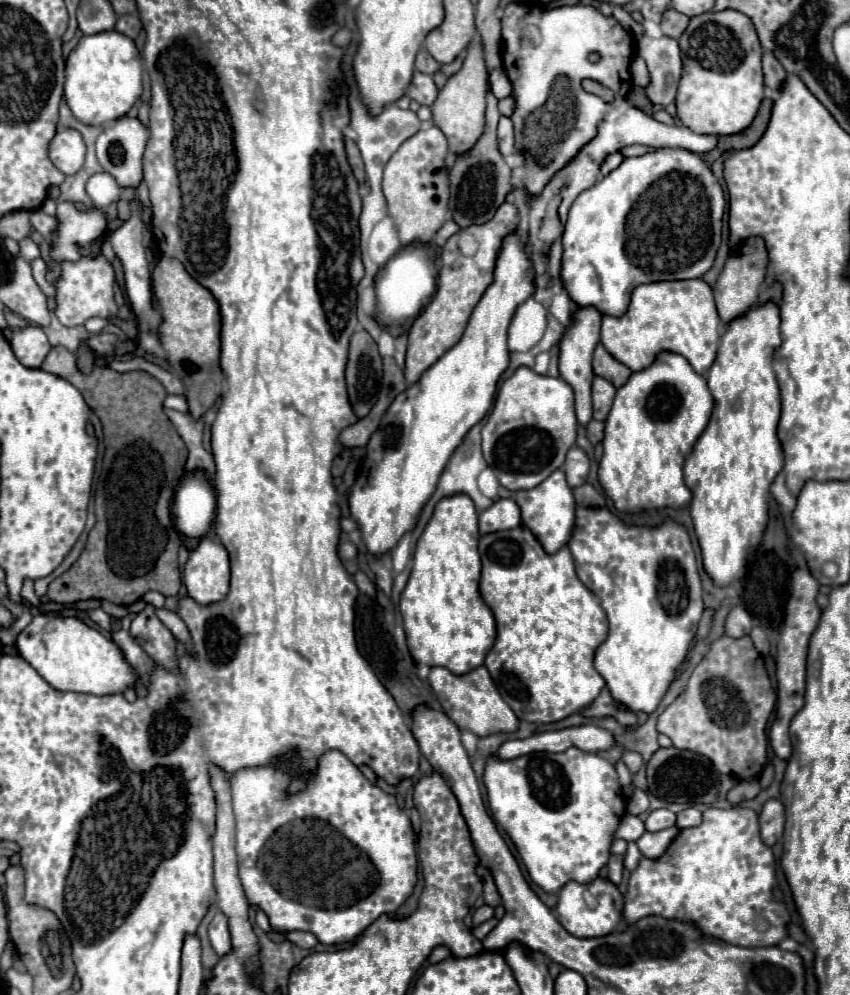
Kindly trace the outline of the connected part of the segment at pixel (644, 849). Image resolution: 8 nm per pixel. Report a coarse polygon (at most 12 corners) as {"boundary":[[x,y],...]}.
{"boundary":[[669,827],[657,833],[645,831],[637,839],[639,851],[657,859],[673,837],[677,827]]}

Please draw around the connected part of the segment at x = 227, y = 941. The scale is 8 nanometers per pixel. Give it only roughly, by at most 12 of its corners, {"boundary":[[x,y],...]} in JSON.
{"boundary":[[217,913],[209,925],[209,941],[221,957],[231,949],[227,917]]}

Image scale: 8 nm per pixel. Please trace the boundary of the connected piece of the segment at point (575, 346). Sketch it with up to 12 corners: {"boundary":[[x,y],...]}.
{"boundary":[[579,307],[559,341],[559,373],[581,425],[591,419],[601,313]]}

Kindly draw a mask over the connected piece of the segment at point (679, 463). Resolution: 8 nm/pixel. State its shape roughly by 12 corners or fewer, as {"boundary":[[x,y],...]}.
{"boundary":[[661,351],[617,389],[599,483],[619,511],[691,501],[705,377]]}

